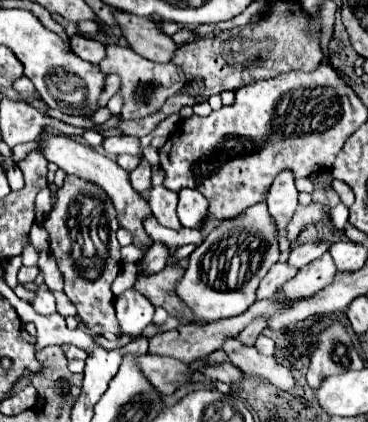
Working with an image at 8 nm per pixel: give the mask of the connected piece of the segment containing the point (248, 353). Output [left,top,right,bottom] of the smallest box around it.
[220,337,294,391]

